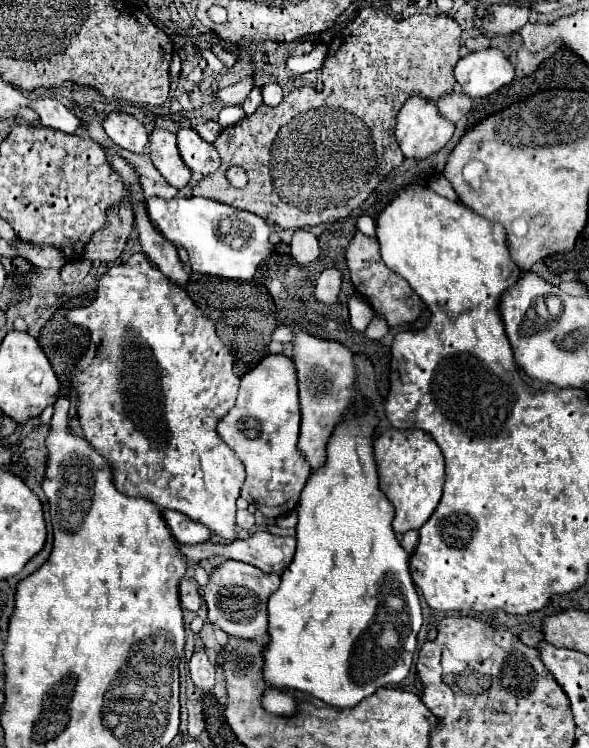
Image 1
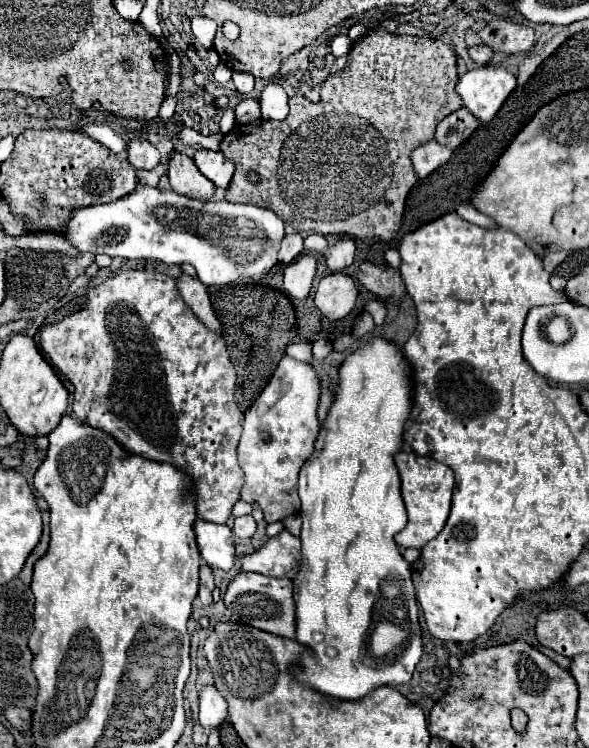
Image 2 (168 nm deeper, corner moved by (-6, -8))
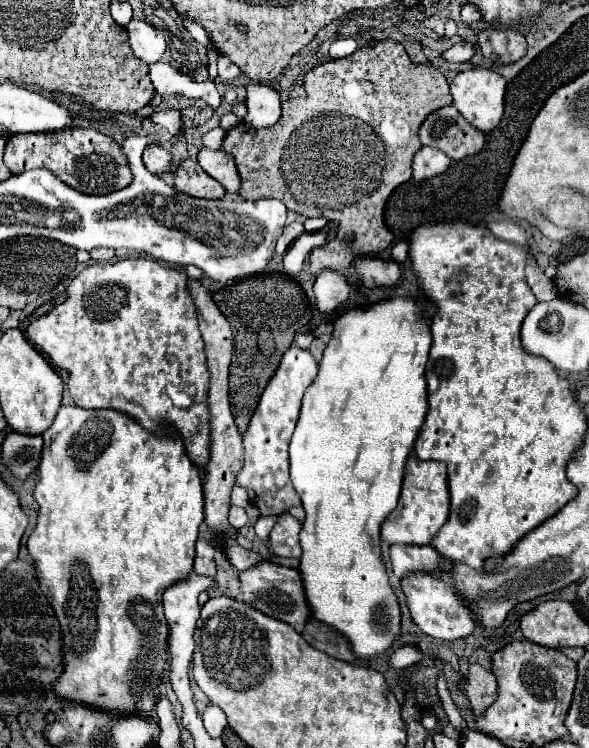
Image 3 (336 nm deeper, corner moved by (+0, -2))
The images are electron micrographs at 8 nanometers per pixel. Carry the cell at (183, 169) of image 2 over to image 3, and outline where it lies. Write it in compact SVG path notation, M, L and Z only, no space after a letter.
M185 159L177 165L175 189L191 197L201 197L201 199L221 199L225 195L225 189L221 187L221 183L209 177L199 167L199 163L191 159Z

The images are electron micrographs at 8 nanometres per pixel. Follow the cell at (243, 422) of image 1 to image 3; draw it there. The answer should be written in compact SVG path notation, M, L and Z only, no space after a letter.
M289 347L275 371L275 375L269 379L269 385L265 387L257 409L249 421L249 427L243 435L243 447L245 447L245 461L237 475L237 485L247 489L249 501L259 507L261 515L281 515L293 505L301 505L299 497L295 495L289 479L289 441L295 431L295 423L299 419L301 399L305 395L305 389L315 381L317 377L317 361L313 355L299 347Z

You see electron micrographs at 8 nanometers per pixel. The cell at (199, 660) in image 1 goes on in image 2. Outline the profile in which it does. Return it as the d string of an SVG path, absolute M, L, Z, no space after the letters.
M205 685L201 689L201 705L199 705L199 723L205 729L217 729L227 717L227 701L219 695L215 685Z

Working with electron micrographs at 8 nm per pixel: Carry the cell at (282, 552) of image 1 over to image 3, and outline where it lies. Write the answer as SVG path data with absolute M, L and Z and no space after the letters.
M289 513L279 515L279 521L275 523L267 549L271 557L301 557L301 547L299 547L299 531L301 531L301 521L291 517Z

